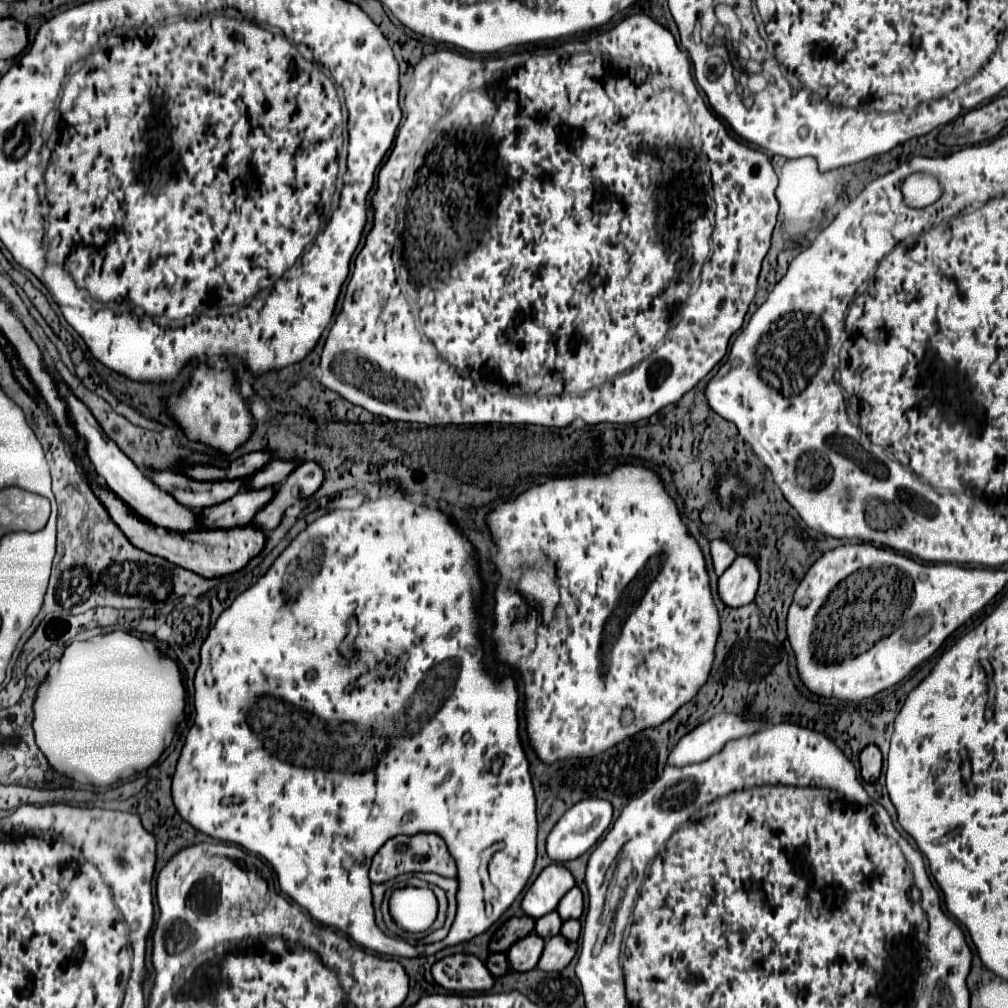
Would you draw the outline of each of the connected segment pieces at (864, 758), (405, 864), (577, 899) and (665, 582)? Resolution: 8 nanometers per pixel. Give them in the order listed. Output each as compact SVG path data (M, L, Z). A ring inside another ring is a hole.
M866 746L860 754L860 774L864 782L876 782L882 770L882 754L876 746Z
M418 832L412 836L394 836L392 840L388 840L374 856L372 860L372 868L370 868L370 880L374 884L382 884L388 882L400 874L406 872L434 872L446 878L456 878L456 862L452 860L452 854L448 852L444 840L438 834L428 834L428 832Z
M574 886L558 904L556 912L560 914L562 920L570 920L570 918L580 918L584 912L584 896L582 890L578 886Z
M624 464L624 466L616 466L616 468L614 468L614 470L612 470L612 472L608 472L608 474L594 474L594 476L592 476L592 474L582 474L582 476L572 476L572 478L556 478L556 480L548 480L548 482L546 482L546 484L540 484L540 486L534 486L534 488L530 488L530 490L528 490L528 492L524 492L524 494L520 494L520 496L518 496L518 498L514 498L514 500L508 500L508 502L500 502L500 504L498 504L498 506L494 506L494 508L492 508L492 510L490 510L490 512L488 512L488 514L486 514L486 526L488 526L488 530L490 530L490 536L492 536L492 542L493 542L493 543L494 543L494 546L496 546L496 554L494 554L494 555L493 555L493 556L491 556L491 561L492 561L492 563L493 563L493 564L494 564L494 568L496 568L496 570L497 570L497 571L498 571L498 573L499 573L499 579L498 579L498 582L497 582L497 584L498 584L498 588L497 588L497 590L496 590L496 593L495 593L495 601L496 601L496 604L495 604L495 607L494 607L494 615L493 615L493 621L494 621L494 632L493 632L493 635L494 635L494 637L495 637L495 638L494 638L494 641L496 641L496 646L495 646L495 651L496 651L496 660L498 660L498 662L504 662L504 663L506 663L506 664L508 664L508 666L512 666L512 668L516 668L516 670L518 670L518 672L520 672L520 676L522 676L522 682L524 682L524 716L526 716L526 732L528 732L528 742L530 742L530 746L532 746L532 750L534 750L534 754L536 754L536 756L538 756L538 758L540 758L540 760L542 760L542 762L544 762L544 764L554 764L554 762L562 762L562 760L572 760L572 758L588 758L588 756L596 756L596 754L600 754L600 752L606 752L606 750L608 750L608 748L614 748L614 746L616 746L616 744L620 744L620 742L624 742L624 740L626 740L626 738L632 738L632 736L634 736L634 734L638 734L638 732L642 732L642 730L648 730L648 728L656 728L656 726L660 726L660 724L662 724L662 722L664 722L664 720L668 720L668 718L672 718L672 716L674 716L674 714L676 714L676 712L678 712L678 710L680 710L680 708L682 708L682 706L684 706L684 704L688 704L688 702L690 702L690 700L692 700L692 698L694 698L694 696L696 696L696 694L698 694L698 690L700 690L700 688L702 688L702 686L704 686L704 684L706 684L706 680L708 680L708 672L710 672L710 670L712 670L712 660L714 660L714 648L716 648L716 640L718 640L718 636L720 636L720 614L718 614L718 608L716 608L716 604L714 604L714 598L712 598L712 590L710 590L710 578L708 578L708 570L706 570L706 560L704 560L704 554L702 554L702 548L700 548L700 544L698 544L698 540L696 540L696 538L694 538L694 536L692 536L692 534L690 534L690 530L688 530L688 526L686 526L686 522L684 522L684 518L682 518L682 514L680 514L680 508L678 508L678 504L676 504L676 500L674 500L674 498L672 498L672 496L670 496L670 494L668 494L668 490L666 490L666 486L664 486L664 482L662 482L662 478L660 478L660 474L658 474L658 472L654 472L654 470L650 470L650 468L644 468L644 466L642 466L642 464ZM544 560L554 560L554 562L556 562L556 564L558 564L558 574L560 574L560 586L562 586L562 588L560 588L560 590L562 590L562 600L560 600L560 604L558 604L558 603L559 603L559 599L560 599L560 592L559 592L559 584L558 584L558 578L557 578L557 574L556 574L556 569L555 569L555 567L554 567L554 566L553 566L553 565L552 565L552 564L548 564L548 563L546 563L546 564L544 564L544 565L543 565L543 566L542 566L542 567L541 567L541 568L540 568L540 569L539 569L539 570L535 570L535 569L525 569L525 568L534 568L534 566L538 566L538 564L542 564L542 562L544 562ZM516 583L517 583L517 585L516 585L516 588L517 588L517 589L518 589L518 590L520 590L520 591L522 591L522 592L523 592L523 593L524 593L524 594L525 594L525 597L526 597L526 599L527 599L527 600L528 600L528 601L529 601L529 600L530 600L530 601L533 601L533 602L534 602L534 604L535 604L535 607L536 607L536 608L537 608L537 610L538 610L538 612L539 612L539 613L540 613L540 615L541 615L541 617L542 617L542 620L543 620L543 622L544 622L544 623L545 623L545 624L550 624L550 622L551 622L551 620L552 620L552 616L553 616L553 612L554 612L554 610L555 610L555 608L556 608L556 606L557 606L557 605L558 605L558 608L556 608L556 612L554 612L554 622L552 622L552 626L550 626L550 628L546 628L546 625L544 625L544 624L543 624L543 623L542 623L542 622L541 622L541 618L540 618L540 620L539 620L539 616L538 616L538 613L537 613L537 611L536 611L536 610L535 610L535 609L534 609L534 607L532 607L532 610L531 610L531 606L528 606L528 607L527 607L527 605L526 605L526 604L525 604L525 601L524 601L524 595L523 595L523 593L521 593L521 592L518 592L518 591L517 591L517 590L515 590L515 589L508 589L508 588L506 588L506 587L509 587L509 585L510 585L510 584L512 584L512 587L515 587L515 584L516 584ZM518 610L522 610L522 611L524 611L524 612L526 612L526 617L525 617L525 618L523 618L523 619L521 619L521 620L514 620L514 619L513 619L513 616L514 616L514 614L515 614L515 613L516 613L516 611L518 611ZM504 644L510 644L510 646L512 646L512 648L510 648L510 650L508 650L508 652L502 652L502 646L504 646Z

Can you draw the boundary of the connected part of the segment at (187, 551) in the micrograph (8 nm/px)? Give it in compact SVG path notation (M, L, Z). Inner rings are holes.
M92 482L92 490L100 496L100 500L104 502L104 506L108 508L112 520L120 526L120 530L126 534L126 538L140 550L148 552L148 554L154 554L154 556L160 556L180 568L186 568L186 570L192 570L196 572L198 576L204 576L204 578L220 578L224 574L234 574L238 570L242 570L252 558L256 558L264 544L266 544L266 534L260 532L258 528L252 528L250 524L246 528L228 528L228 530L212 530L212 532L190 532L190 534L178 534L176 532L168 532L164 528L158 528L158 526L152 526L152 524L146 524L140 516L136 516L114 492L110 492L106 486L100 486L98 482Z

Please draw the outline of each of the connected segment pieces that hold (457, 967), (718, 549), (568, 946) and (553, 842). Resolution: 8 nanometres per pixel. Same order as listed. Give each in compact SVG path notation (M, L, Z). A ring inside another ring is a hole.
M470 954L448 956L434 964L434 980L452 992L484 992L494 986L494 976L482 960Z
M726 540L712 542L712 562L718 576L734 562L734 558L736 558L736 550Z
M558 934L546 942L546 948L544 948L542 958L538 962L538 968L544 972L564 970L570 964L570 960L576 956L576 950L578 950L576 942L570 942Z
M580 800L558 820L554 830L550 832L548 842L546 842L548 856L554 862L568 862L568 860L578 858L602 838L610 822L612 822L612 804L608 804L608 800Z

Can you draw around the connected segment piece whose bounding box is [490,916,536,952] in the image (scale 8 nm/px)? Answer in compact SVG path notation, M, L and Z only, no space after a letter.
M514 916L510 918L492 938L490 952L506 952L514 942L522 940L530 932L534 932L534 918L530 916Z

